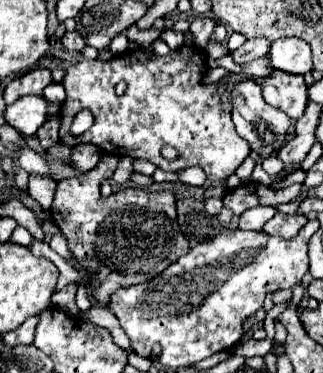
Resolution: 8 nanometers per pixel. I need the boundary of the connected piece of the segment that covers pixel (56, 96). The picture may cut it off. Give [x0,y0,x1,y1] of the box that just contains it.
[44,83,66,105]

